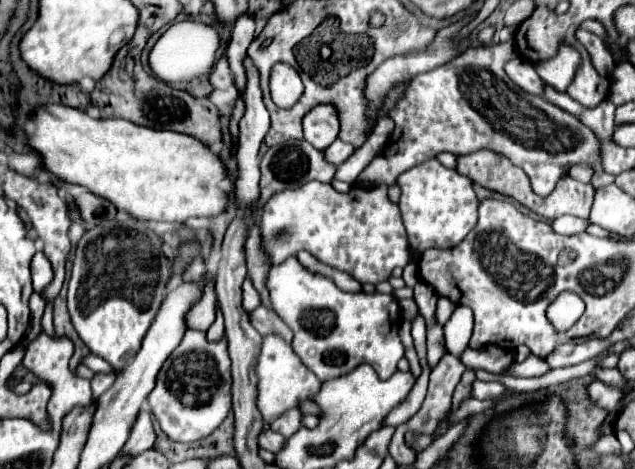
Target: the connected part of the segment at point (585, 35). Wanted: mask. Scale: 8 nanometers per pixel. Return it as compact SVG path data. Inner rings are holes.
M582 28L576 32L576 36L578 36L578 40L582 42L582 46L588 50L594 68L596 68L600 74L610 76L612 70L614 70L614 62L612 62L612 56L610 56L608 48L604 46L604 42L602 42L596 34L592 34L590 30L582 30Z

